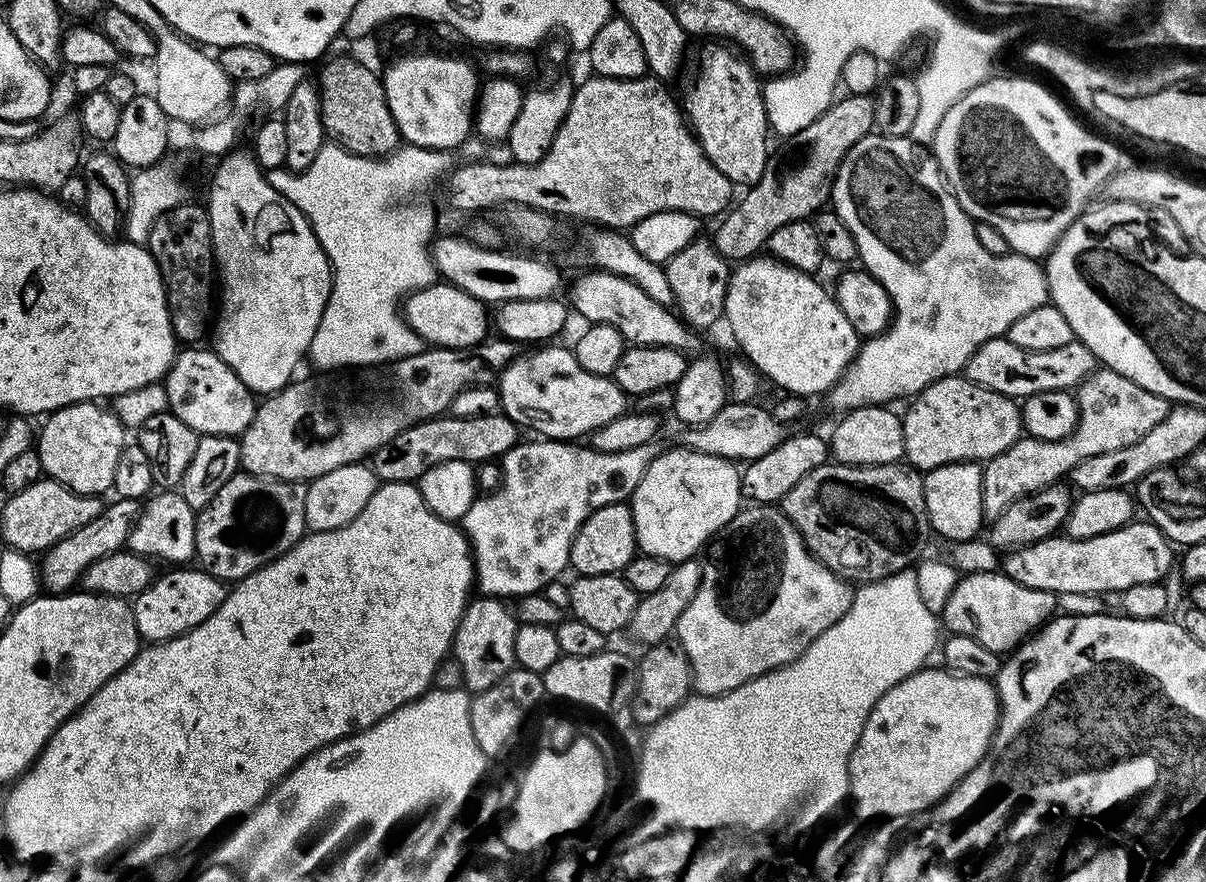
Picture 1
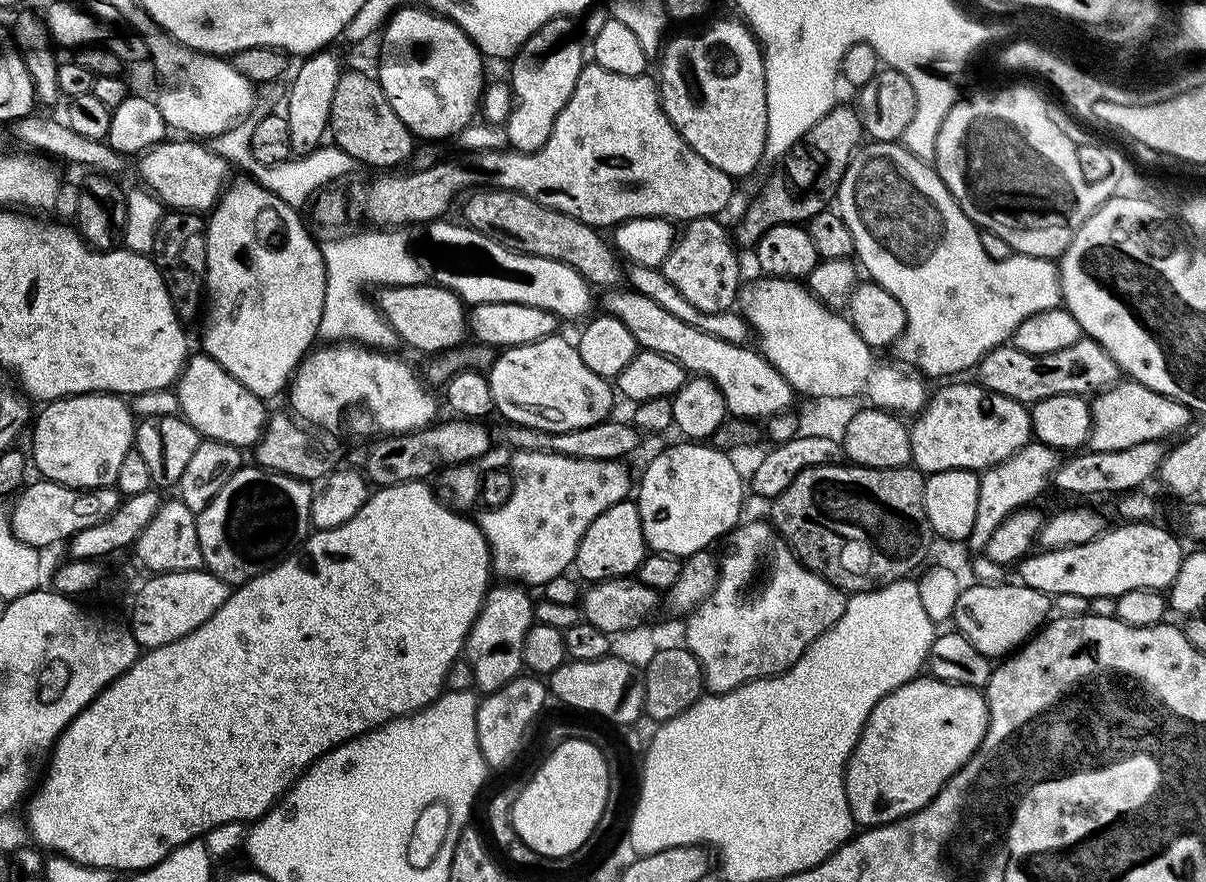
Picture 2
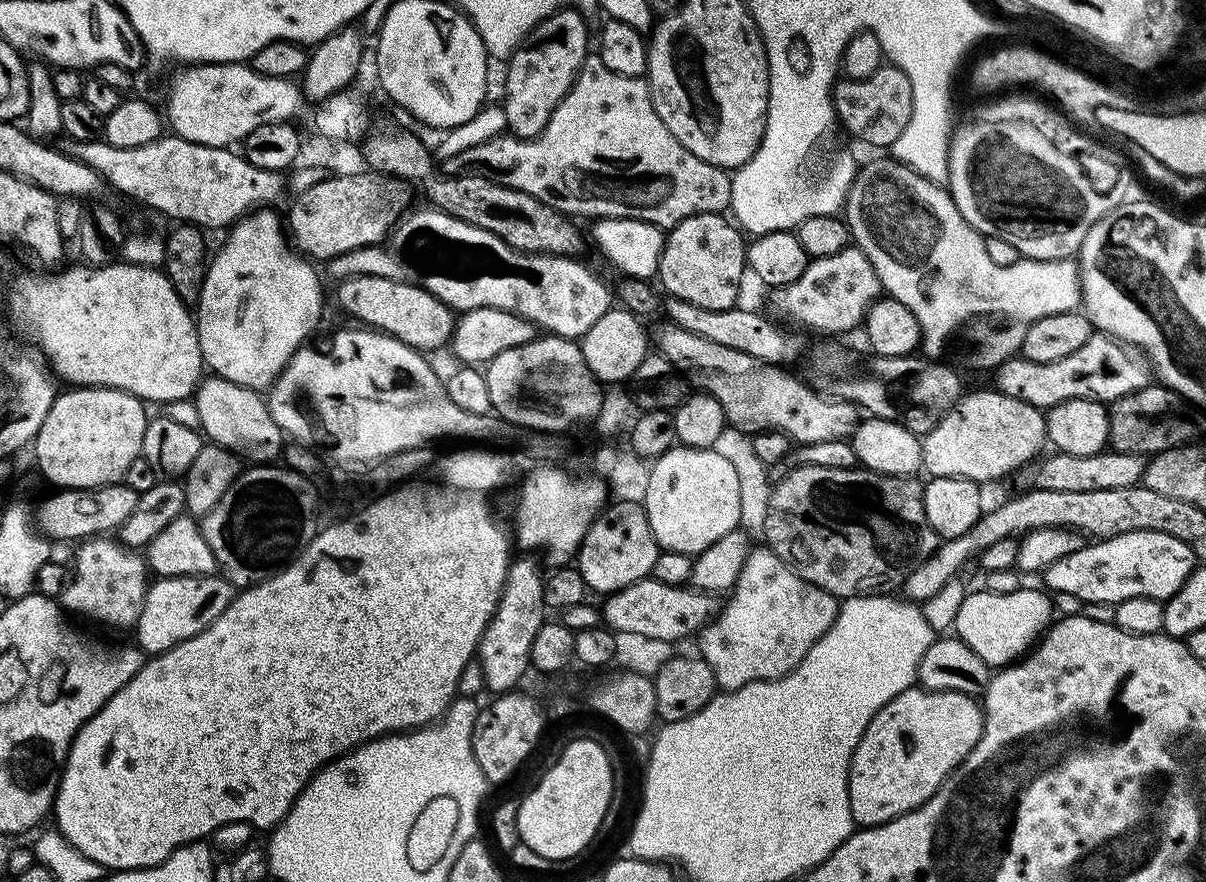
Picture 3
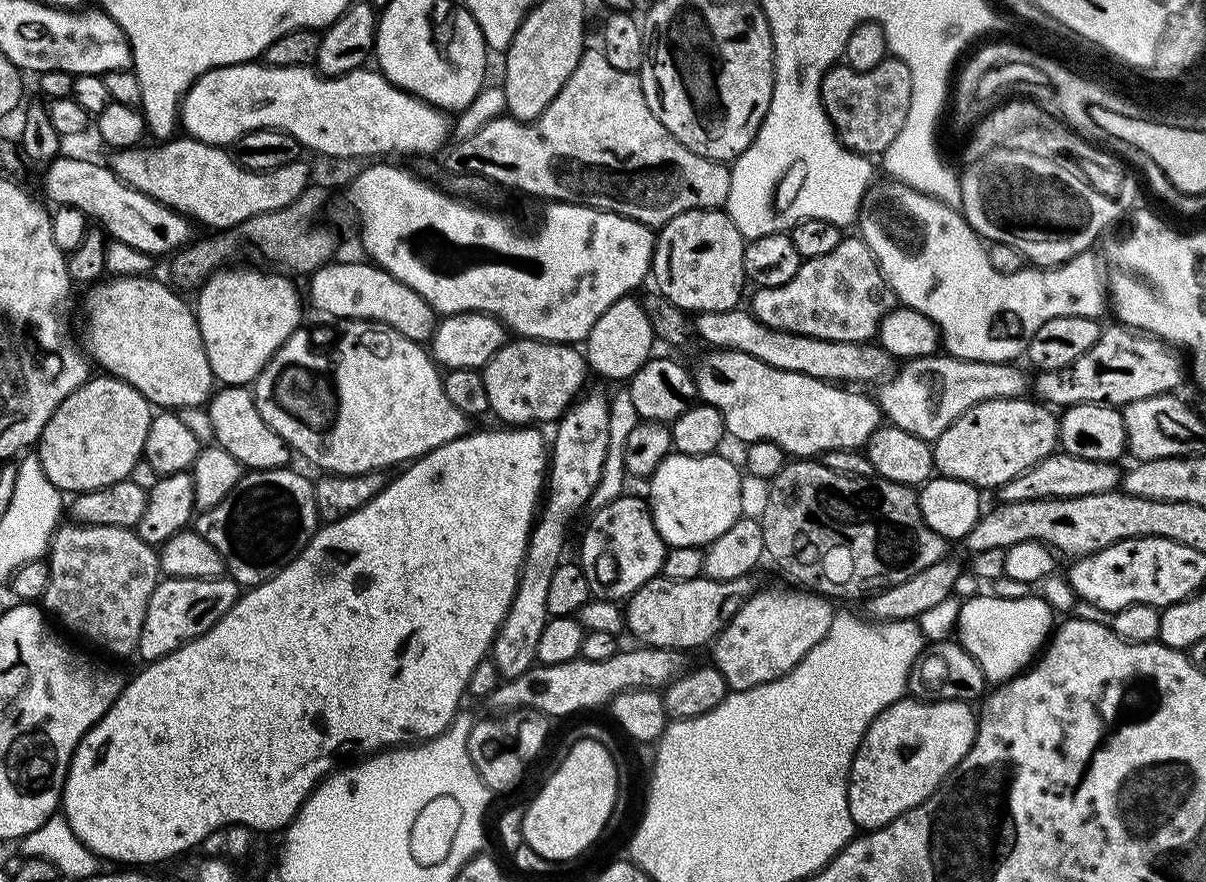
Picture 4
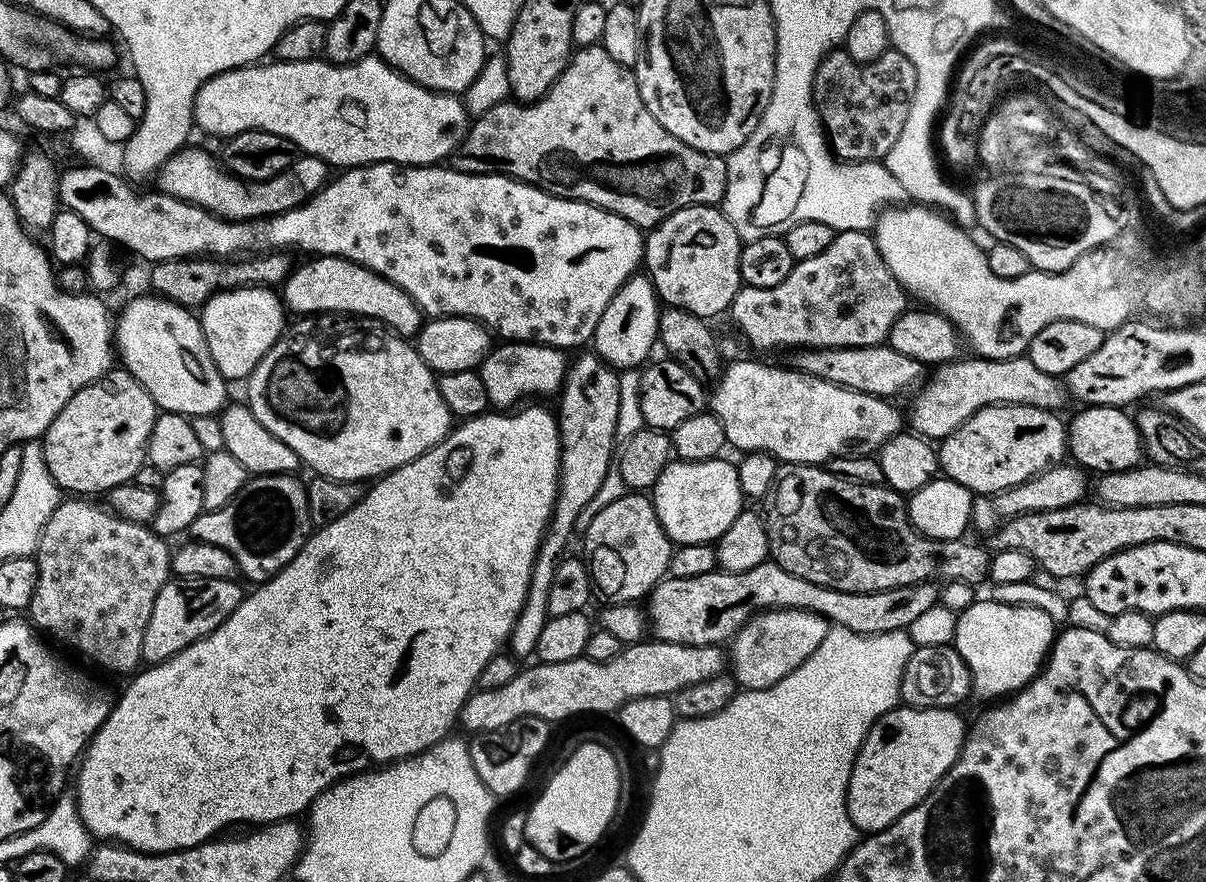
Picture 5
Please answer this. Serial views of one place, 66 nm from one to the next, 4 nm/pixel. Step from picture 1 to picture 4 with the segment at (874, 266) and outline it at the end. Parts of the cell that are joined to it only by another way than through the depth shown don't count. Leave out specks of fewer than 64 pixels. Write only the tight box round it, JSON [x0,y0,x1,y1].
[858,178,1106,364]

